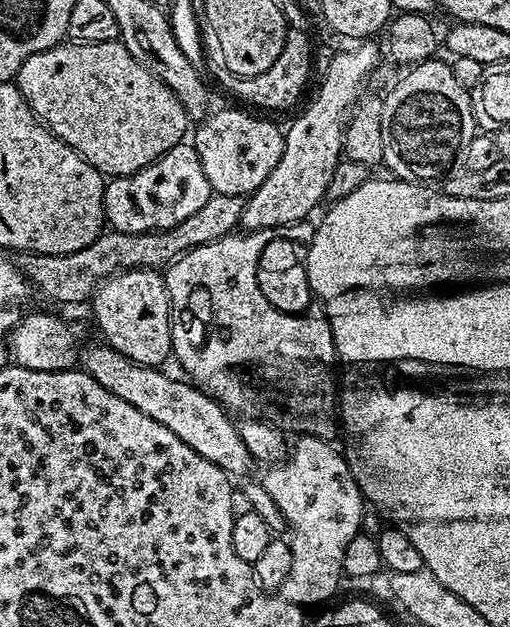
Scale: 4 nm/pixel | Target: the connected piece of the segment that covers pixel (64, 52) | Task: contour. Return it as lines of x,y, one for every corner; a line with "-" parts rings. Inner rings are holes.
63,41
57,47
36,53
20,65
16,82
26,103
50,128
57,139
64,140
76,154
82,155
106,177
131,175
152,165
168,149
183,142
188,116
182,103
121,41
113,43
80,43

